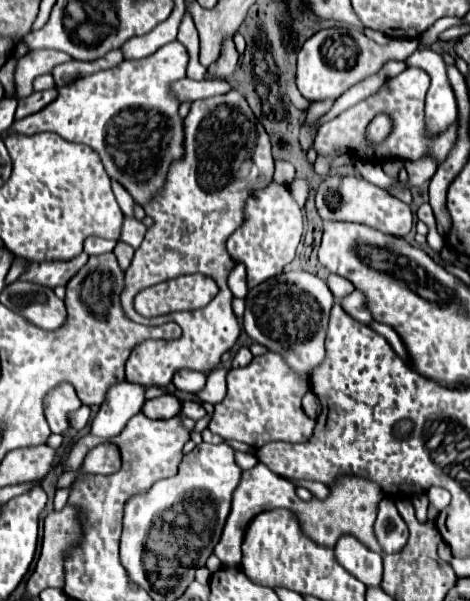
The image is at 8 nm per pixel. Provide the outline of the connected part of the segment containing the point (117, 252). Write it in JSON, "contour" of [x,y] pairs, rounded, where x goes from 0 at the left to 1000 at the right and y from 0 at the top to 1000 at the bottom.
{"contour":[[[251,401],[247,411],[243,411],[243,424],[251,438],[255,438],[255,444],[268,448],[268,444],[277,443],[277,434],[281,434],[285,426],[285,413],[268,404],[260,404],[260,401]]]}

